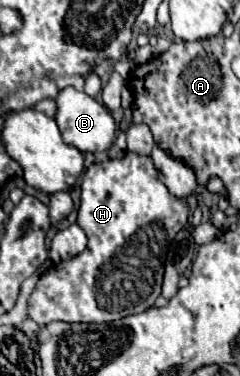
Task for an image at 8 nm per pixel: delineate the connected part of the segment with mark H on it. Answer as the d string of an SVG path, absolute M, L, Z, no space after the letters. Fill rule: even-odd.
M127 151L119 159L103 159L93 163L81 183L81 207L77 225L85 231L89 243L83 253L65 261L59 267L43 273L29 297L29 317L39 325L47 325L53 321L65 323L109 323L123 319L127 315L137 315L155 305L155 299L161 295L161 283L165 273L167 247L175 239L175 235L189 221L189 205L185 199L175 199L159 183L159 175L155 175L155 165L149 155L135 155Z

